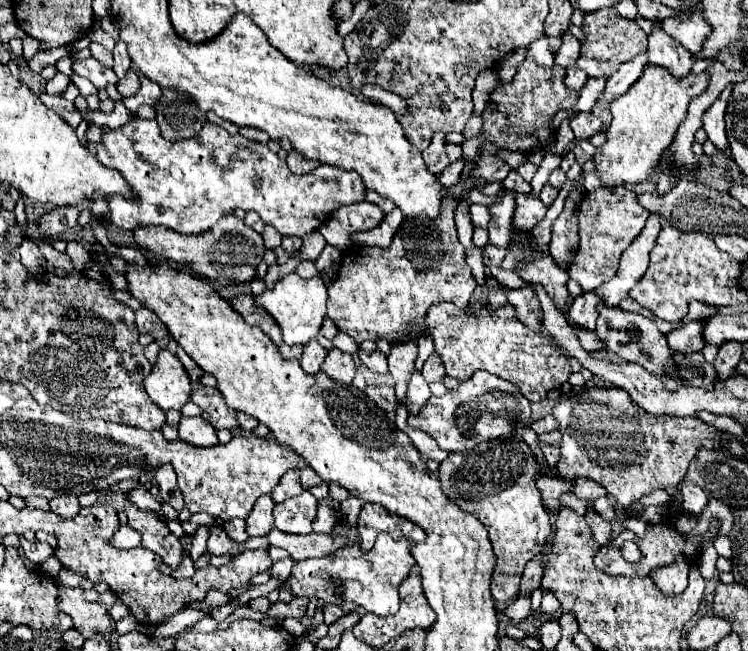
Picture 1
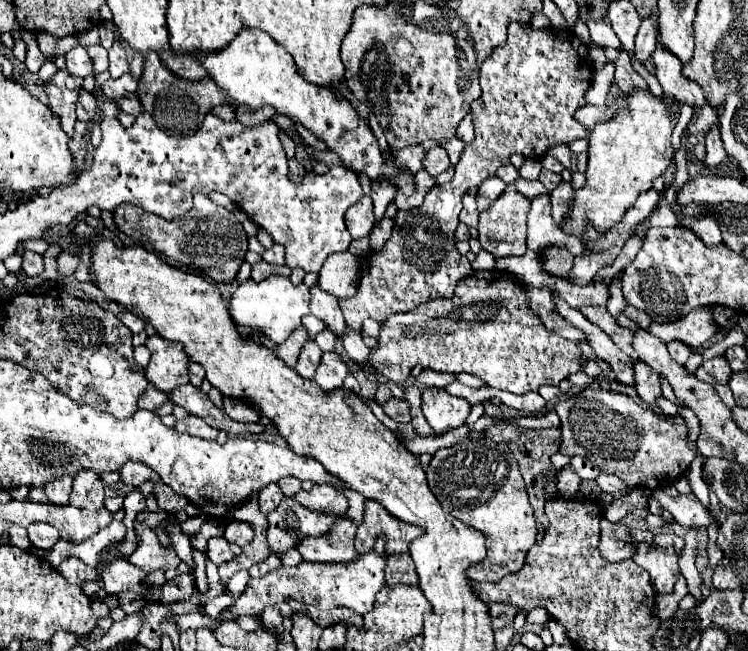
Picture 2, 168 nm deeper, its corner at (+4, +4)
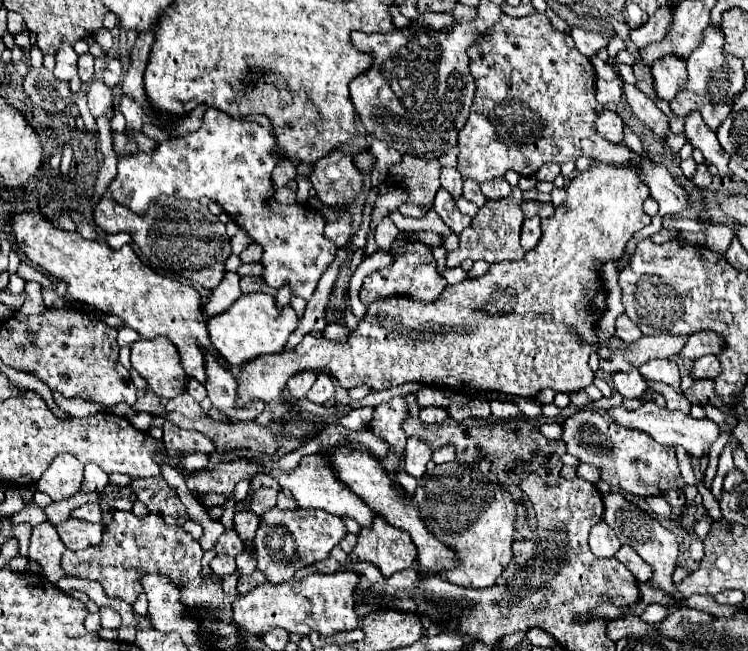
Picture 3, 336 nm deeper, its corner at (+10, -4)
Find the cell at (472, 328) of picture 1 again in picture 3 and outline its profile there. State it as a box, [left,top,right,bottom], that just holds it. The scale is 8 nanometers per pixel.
[235,161,651,407]

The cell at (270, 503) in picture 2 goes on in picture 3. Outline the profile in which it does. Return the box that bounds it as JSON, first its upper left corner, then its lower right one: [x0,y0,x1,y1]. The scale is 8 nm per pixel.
[235,513,259,543]

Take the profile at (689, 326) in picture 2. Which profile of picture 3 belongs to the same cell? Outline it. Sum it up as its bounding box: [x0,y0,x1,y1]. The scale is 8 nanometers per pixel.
[599,335,687,375]

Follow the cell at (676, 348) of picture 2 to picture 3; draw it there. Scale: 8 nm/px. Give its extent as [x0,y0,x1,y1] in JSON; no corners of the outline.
[639,359,679,391]

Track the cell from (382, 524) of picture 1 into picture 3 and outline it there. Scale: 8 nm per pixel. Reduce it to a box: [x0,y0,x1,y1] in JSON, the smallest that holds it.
[351,517,417,577]

